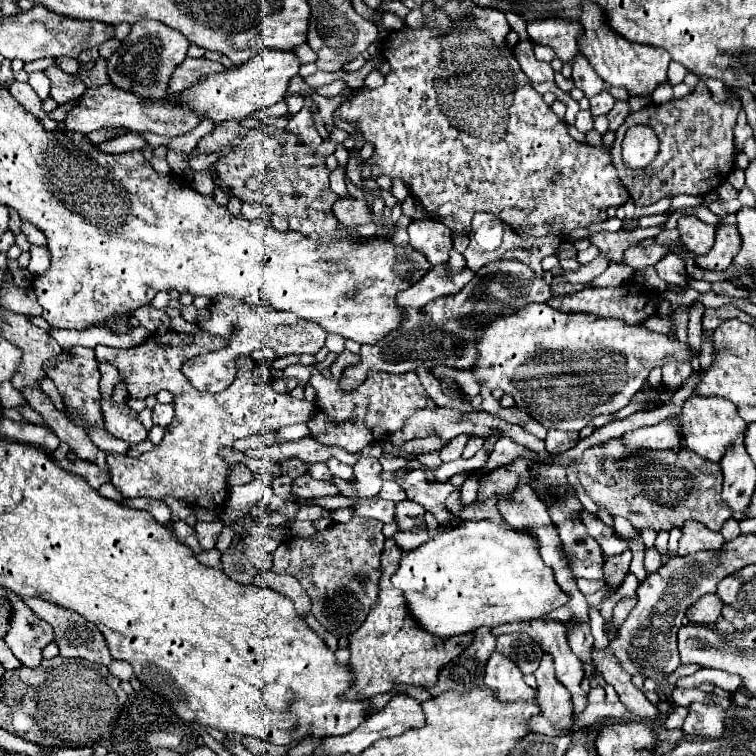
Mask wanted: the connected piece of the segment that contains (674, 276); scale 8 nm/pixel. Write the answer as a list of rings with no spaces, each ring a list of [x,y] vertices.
[[[667,254],[667,260],[661,260],[659,264],[655,264],[655,270],[657,270],[659,278],[665,280],[667,284],[689,290],[689,284],[687,284],[689,274],[687,274],[687,268],[685,268],[681,258],[677,258],[673,254]]]

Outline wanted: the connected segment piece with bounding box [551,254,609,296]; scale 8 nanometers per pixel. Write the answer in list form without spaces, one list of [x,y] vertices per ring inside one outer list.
[[[599,254],[599,258],[595,258],[587,266],[581,266],[575,272],[561,272],[561,276],[555,276],[555,280],[553,280],[553,286],[551,286],[553,296],[565,296],[565,294],[581,290],[585,282],[589,282],[595,276],[599,276],[601,272],[605,272],[607,266],[609,266],[609,260],[603,254]]]

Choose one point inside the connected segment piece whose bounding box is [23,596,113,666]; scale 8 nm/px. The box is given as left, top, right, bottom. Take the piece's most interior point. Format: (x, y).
(77, 638)

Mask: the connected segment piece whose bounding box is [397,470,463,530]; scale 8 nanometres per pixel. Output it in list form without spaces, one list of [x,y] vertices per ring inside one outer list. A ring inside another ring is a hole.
[[[413,470],[409,476],[397,480],[401,484],[401,488],[405,490],[407,498],[421,504],[425,510],[429,510],[435,520],[439,522],[439,526],[443,530],[449,530],[449,528],[457,528],[459,524],[463,524],[461,518],[457,518],[455,514],[451,514],[447,508],[445,508],[445,498],[449,492],[455,490],[453,484],[449,482],[429,482],[427,480],[427,474],[423,470]]]

